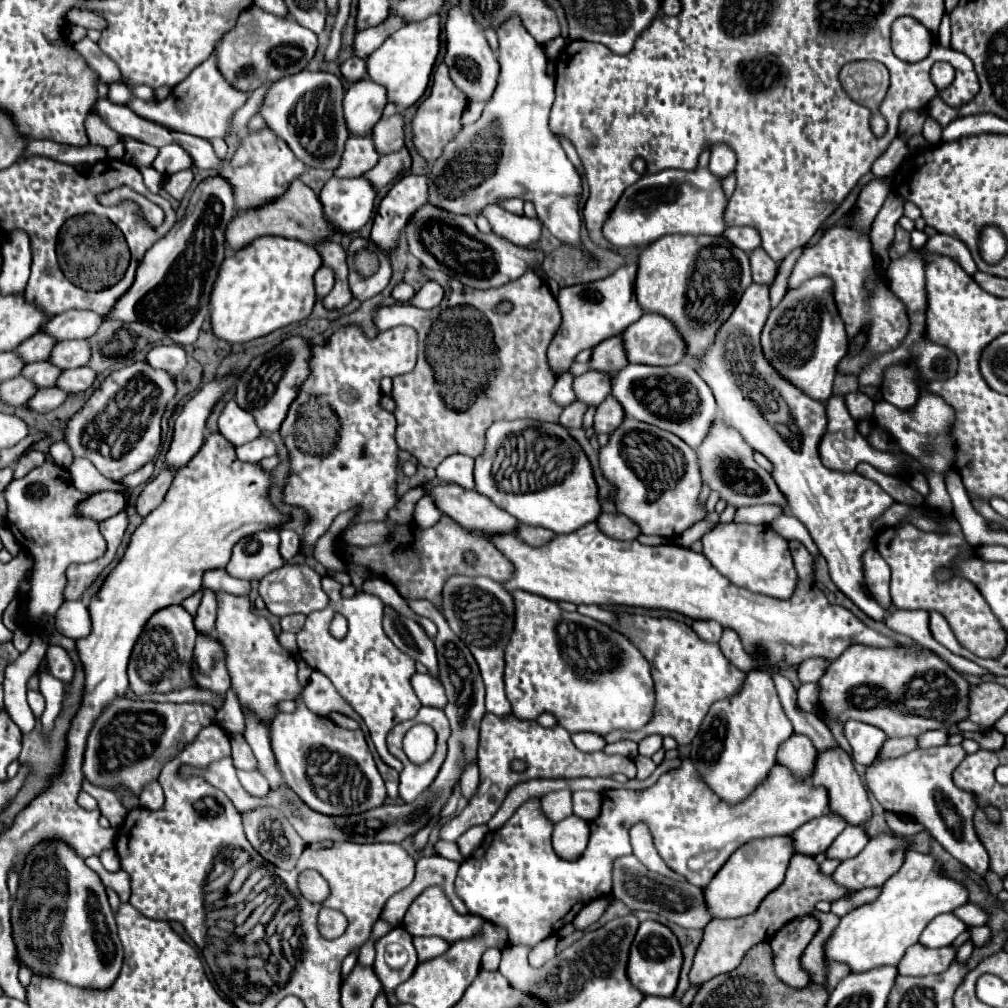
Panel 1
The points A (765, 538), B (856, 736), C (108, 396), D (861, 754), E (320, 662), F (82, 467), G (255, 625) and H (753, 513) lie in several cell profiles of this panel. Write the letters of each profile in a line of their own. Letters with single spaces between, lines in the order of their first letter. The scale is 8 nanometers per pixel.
A
B D
C
E
F
G
H

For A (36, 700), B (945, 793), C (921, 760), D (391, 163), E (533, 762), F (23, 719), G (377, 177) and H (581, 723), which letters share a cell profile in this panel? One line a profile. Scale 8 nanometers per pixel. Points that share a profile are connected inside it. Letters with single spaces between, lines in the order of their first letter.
A
B C
D G
E
F
H

